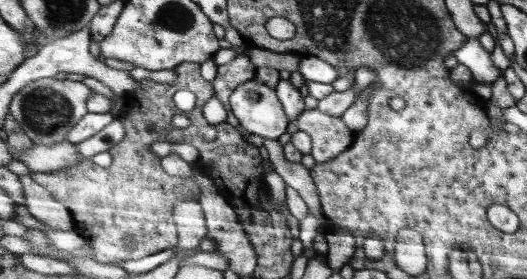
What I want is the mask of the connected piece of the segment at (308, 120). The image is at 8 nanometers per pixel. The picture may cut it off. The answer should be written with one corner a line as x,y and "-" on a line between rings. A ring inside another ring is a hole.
317,108
303,110
294,122
288,123
286,133
293,135
298,131
310,135
311,155
318,164
332,162
354,140
354,132
346,128
346,124
339,117
326,114

